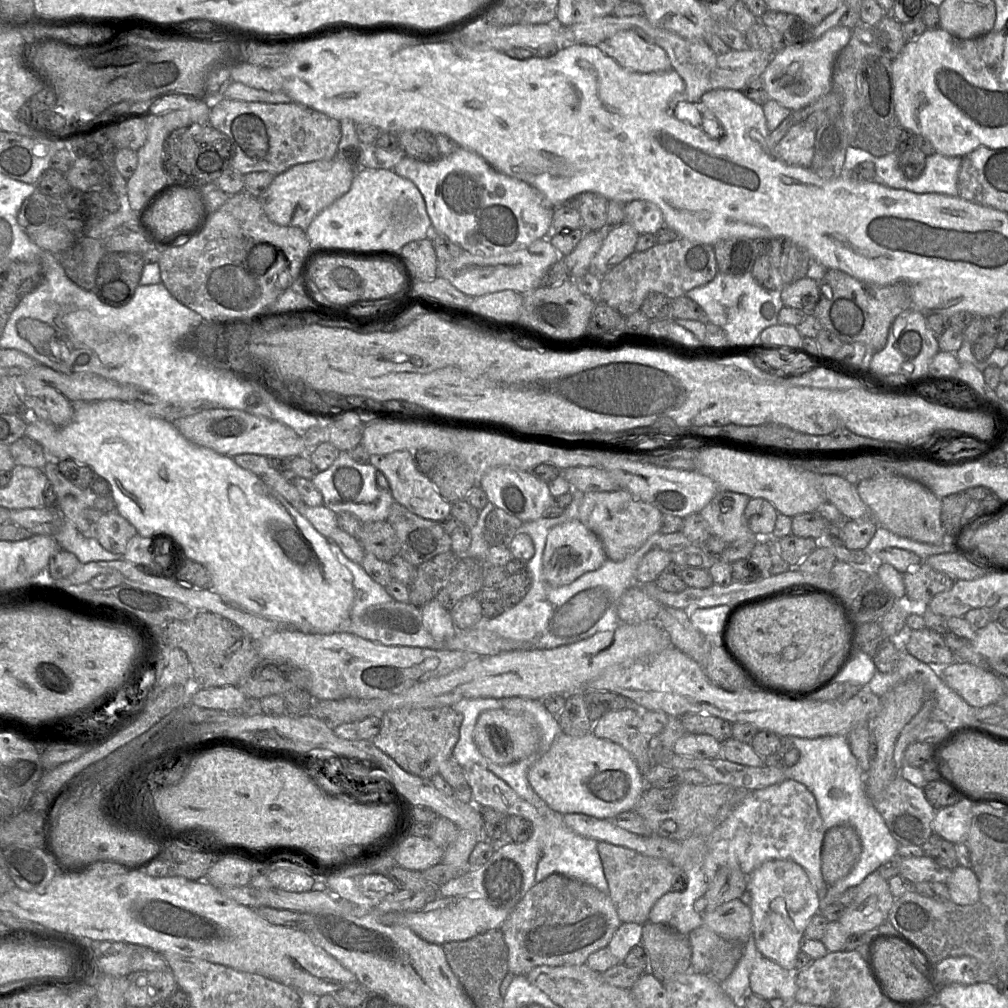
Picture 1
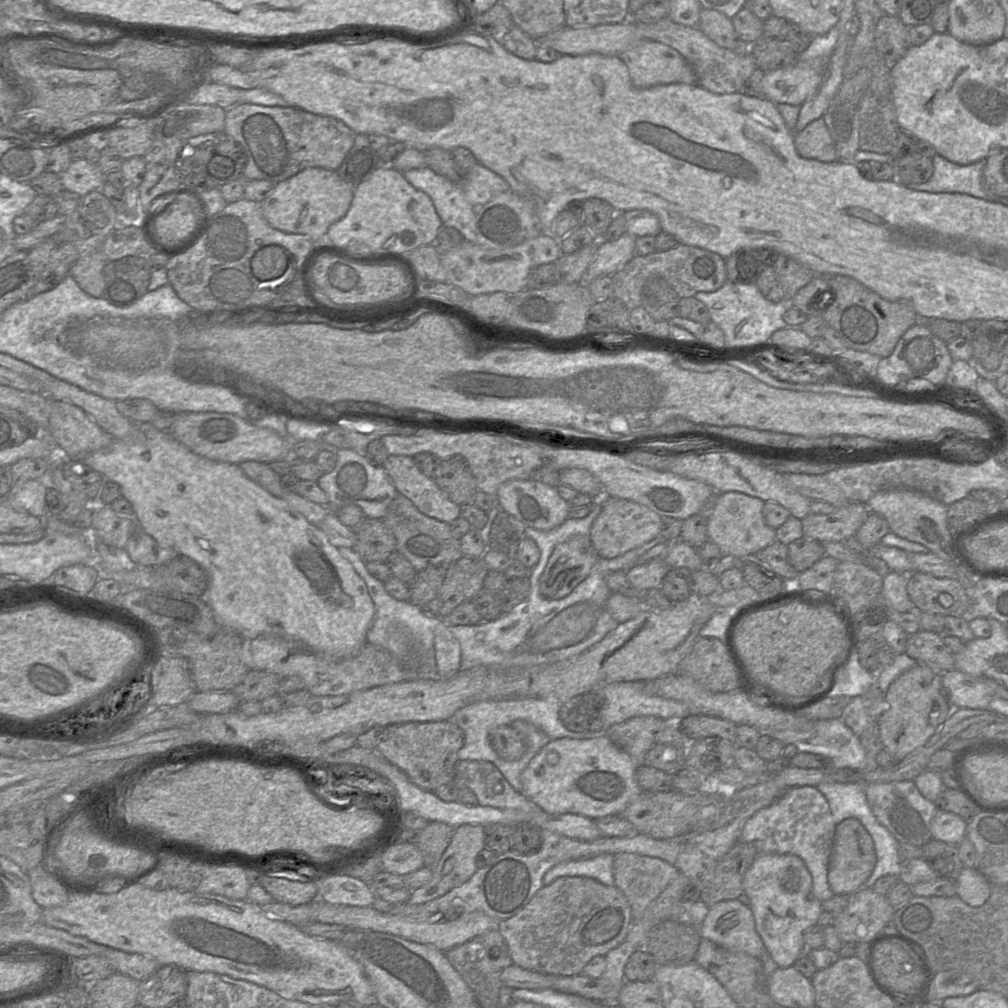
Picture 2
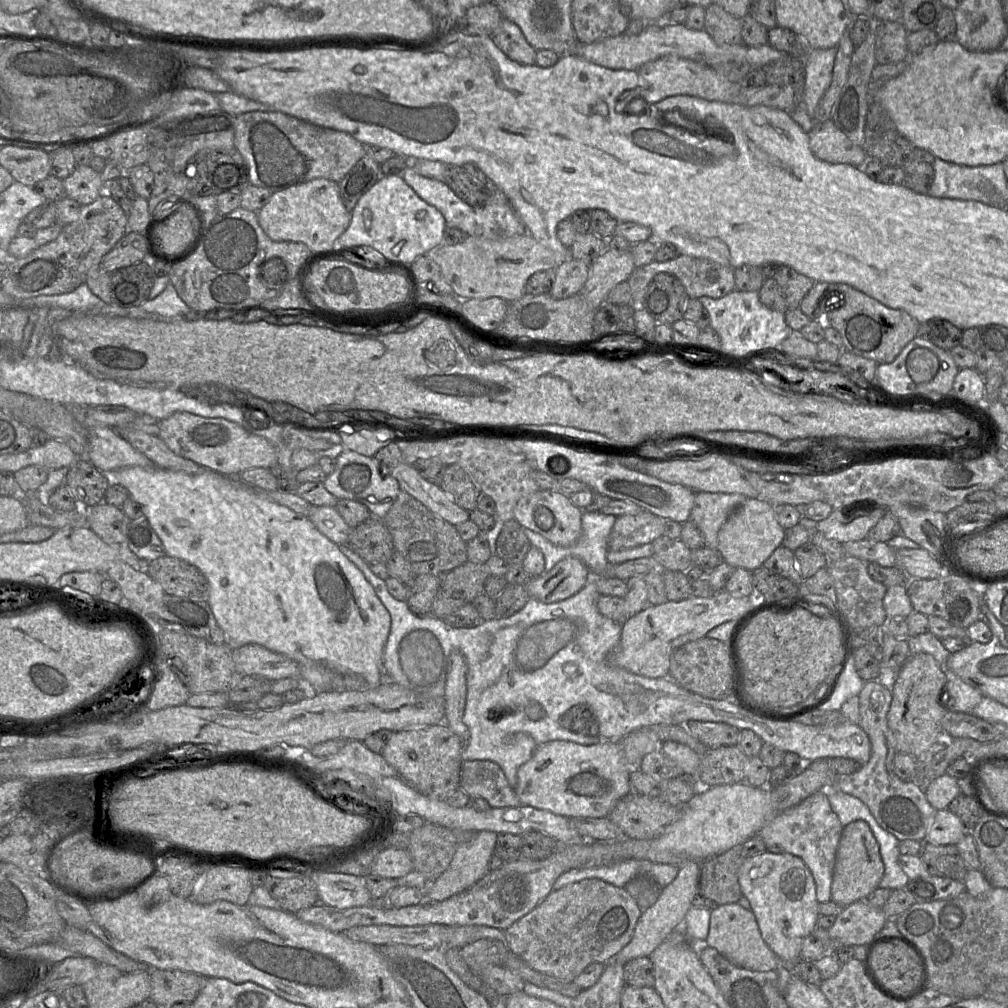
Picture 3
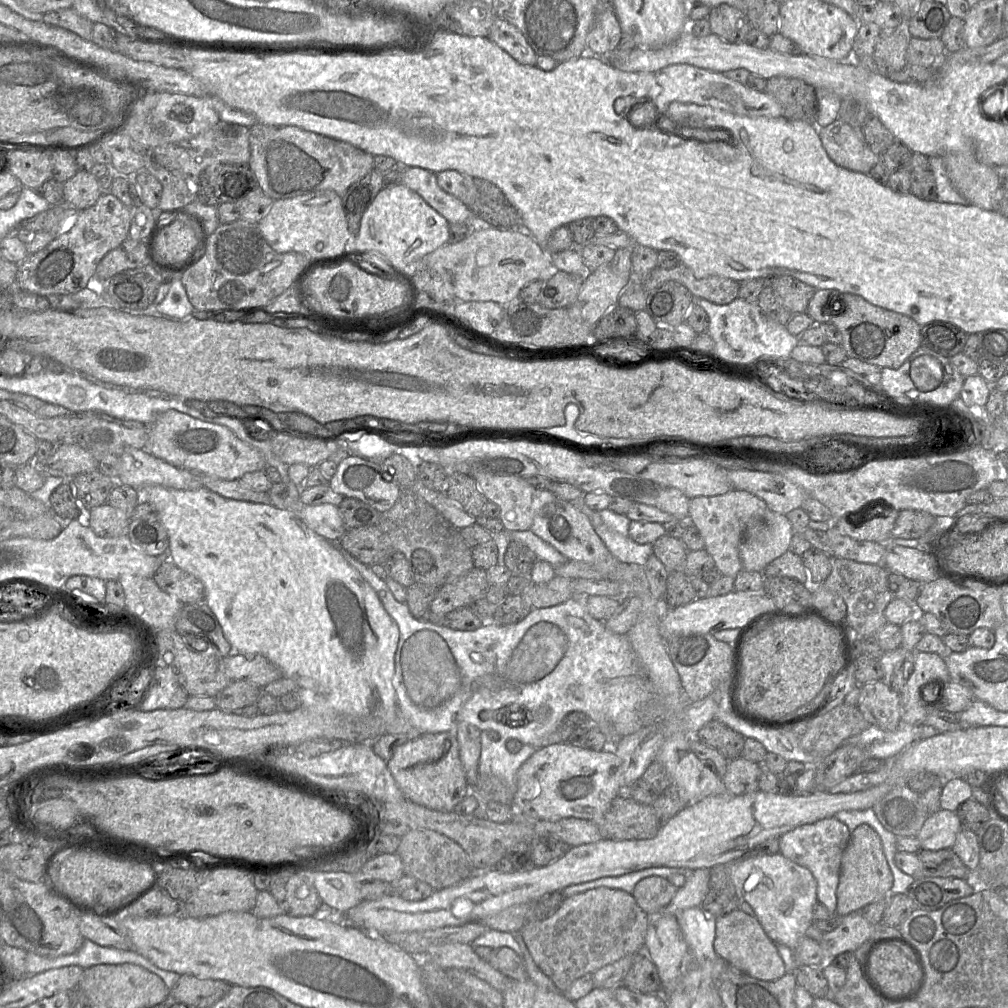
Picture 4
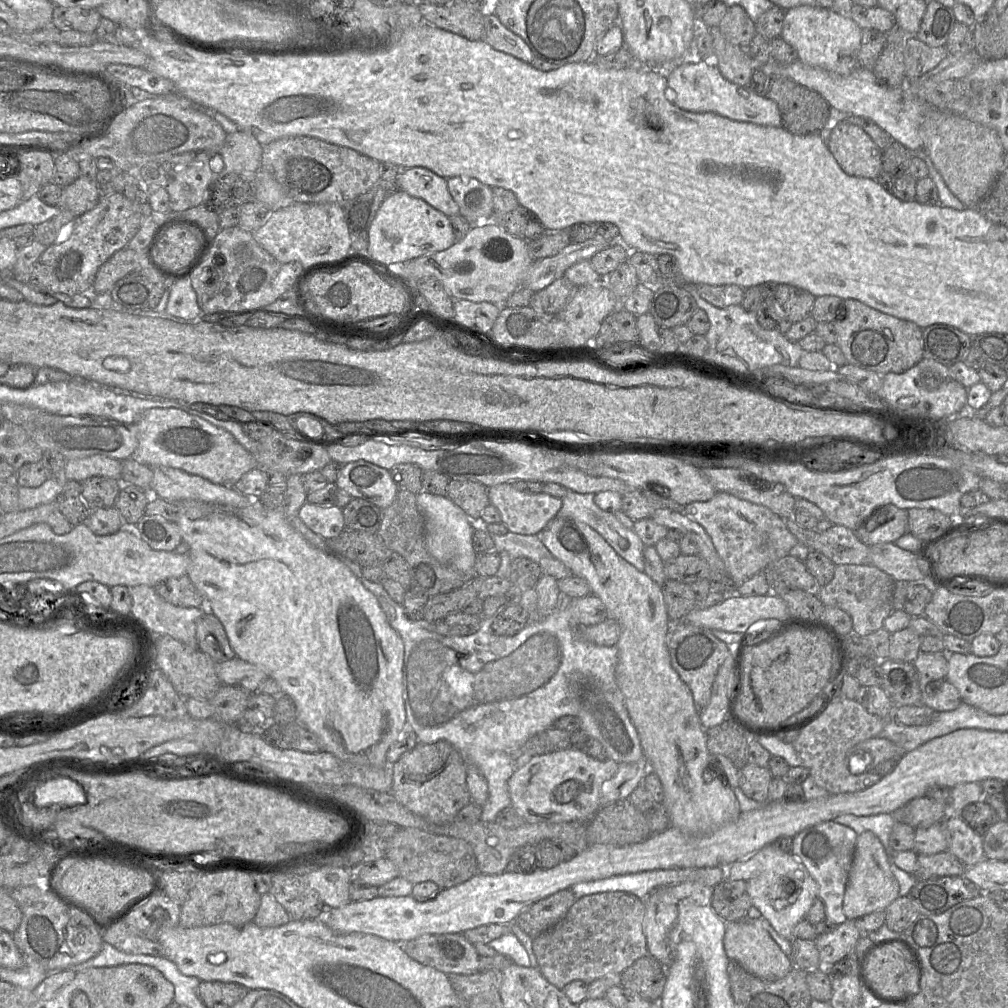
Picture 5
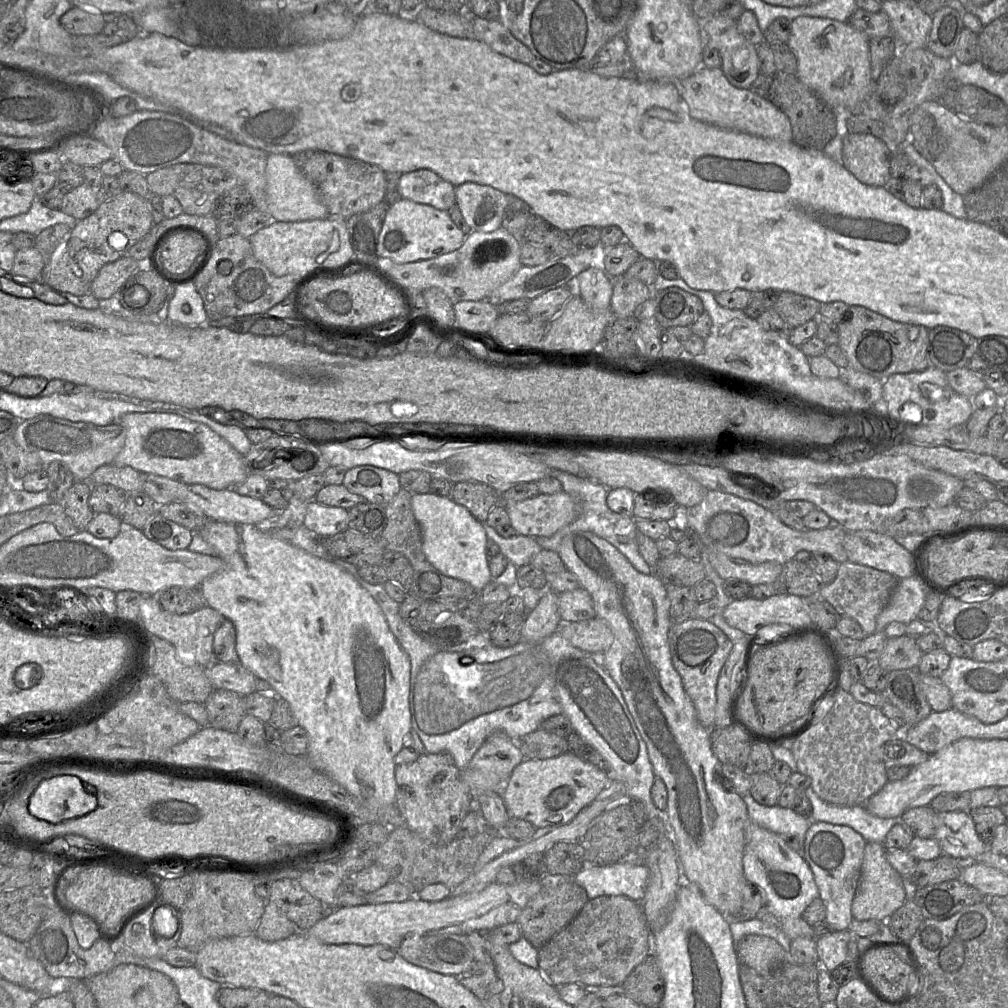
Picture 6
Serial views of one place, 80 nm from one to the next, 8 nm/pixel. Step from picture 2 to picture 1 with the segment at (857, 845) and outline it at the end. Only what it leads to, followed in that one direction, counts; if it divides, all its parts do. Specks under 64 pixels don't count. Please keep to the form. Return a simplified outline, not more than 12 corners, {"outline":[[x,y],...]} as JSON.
{"outline":[[841,823],[827,830],[821,870],[830,886],[858,863],[856,829]]}

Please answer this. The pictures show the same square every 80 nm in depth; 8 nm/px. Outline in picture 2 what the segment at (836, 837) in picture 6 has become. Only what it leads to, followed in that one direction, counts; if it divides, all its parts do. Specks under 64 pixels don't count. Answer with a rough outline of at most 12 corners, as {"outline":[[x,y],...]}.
{"outline":[[790,789],[737,842],[793,854],[821,902],[836,823],[825,796]]}

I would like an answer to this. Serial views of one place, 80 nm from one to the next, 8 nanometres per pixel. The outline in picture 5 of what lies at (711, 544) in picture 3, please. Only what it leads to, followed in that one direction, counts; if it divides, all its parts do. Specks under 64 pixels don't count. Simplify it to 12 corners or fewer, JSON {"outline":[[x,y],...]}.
{"outline":[[726,492],[682,512],[740,586],[799,542],[769,508]]}

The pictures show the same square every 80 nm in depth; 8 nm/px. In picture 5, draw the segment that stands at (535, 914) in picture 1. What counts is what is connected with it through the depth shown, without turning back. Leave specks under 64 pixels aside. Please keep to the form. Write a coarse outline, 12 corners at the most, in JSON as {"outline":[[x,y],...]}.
{"outline":[[577,898],[533,938],[560,990],[648,954],[643,900]]}

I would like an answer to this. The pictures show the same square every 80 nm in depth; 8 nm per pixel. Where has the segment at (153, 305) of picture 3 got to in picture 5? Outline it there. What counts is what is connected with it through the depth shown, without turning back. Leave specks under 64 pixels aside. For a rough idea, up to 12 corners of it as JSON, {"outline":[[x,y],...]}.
{"outline":[[189,278],[167,288],[155,310],[185,320],[203,314]]}

